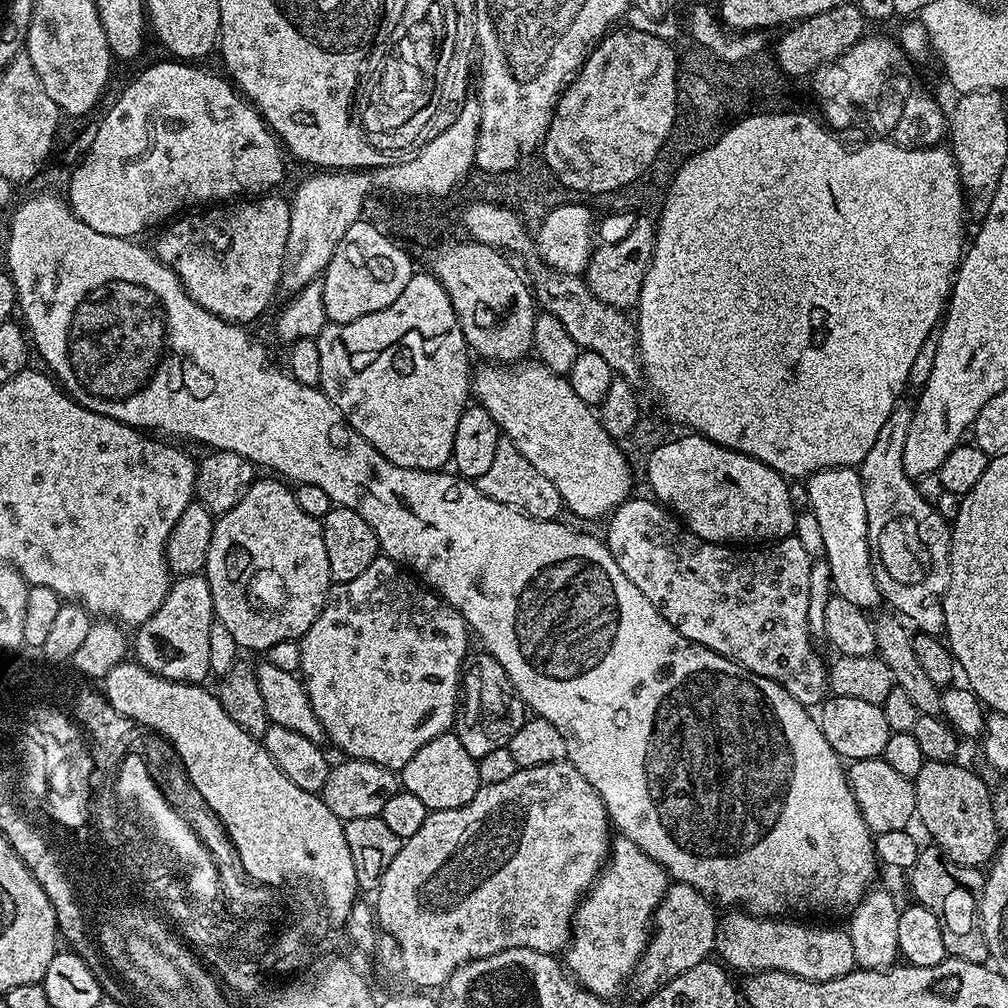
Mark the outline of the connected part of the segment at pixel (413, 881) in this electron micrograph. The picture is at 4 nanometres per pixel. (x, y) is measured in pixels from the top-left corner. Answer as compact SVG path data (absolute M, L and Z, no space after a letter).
M567 759L558 762L550 762L546 766L530 766L529 768L517 768L510 778L503 782L485 784L466 802L466 806L458 806L454 810L442 810L441 812L429 811L426 822L418 834L401 843L398 854L394 854L394 862L386 866L386 874L382 874L380 887L375 889L374 916L379 927L389 932L398 942L402 950L402 976L405 976L412 985L420 990L439 989L443 986L450 974L458 970L471 960L486 958L490 954L498 954L502 950L511 948L529 948L549 954L563 953L568 947L572 935L572 916L576 912L578 901L591 888L596 877L599 876L601 868L604 867L610 851L610 821L608 811L594 786L578 774L578 770Z

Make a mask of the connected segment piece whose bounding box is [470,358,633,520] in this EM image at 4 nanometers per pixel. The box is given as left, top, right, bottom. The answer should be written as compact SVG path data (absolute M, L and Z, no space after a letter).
M535 358L507 366L484 362L475 369L471 395L500 427L501 433L522 450L522 458L554 482L561 505L584 520L607 517L633 495L632 472L620 453L621 445L606 434L593 405L574 394L567 376L551 372Z

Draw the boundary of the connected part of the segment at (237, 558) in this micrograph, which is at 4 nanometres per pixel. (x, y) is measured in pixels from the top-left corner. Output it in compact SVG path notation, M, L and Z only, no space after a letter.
M263 478L253 480L249 488L244 491L244 496L241 500L213 523L210 550L208 551L203 571L203 575L208 577L210 594L216 611L215 619L222 626L226 626L226 630L230 630L237 649L244 650L244 648L249 648L250 651L260 652L260 654L267 653L268 648L278 642L299 641L300 637L306 634L306 630L310 630L310 626L314 626L314 618L318 618L318 614L324 608L324 603L328 601L328 589L334 583L332 571L330 570L330 558L326 558L326 542L324 541L324 530L321 521L310 518L310 514L304 513L298 507L295 491L283 479L268 479L272 480L263 480Z

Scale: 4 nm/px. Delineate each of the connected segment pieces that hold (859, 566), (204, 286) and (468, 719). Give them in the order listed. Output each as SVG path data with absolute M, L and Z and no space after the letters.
M827 468L807 477L807 507L818 518L822 529L823 559L830 566L835 595L854 602L865 610L879 609L882 597L872 573L872 551L866 526L866 502L862 495L862 478L856 468Z
M260 194L227 206L208 206L203 210L192 210L165 223L155 233L154 255L180 279L180 284L188 291L190 298L198 302L198 306L230 324L251 325L251 320L258 319L271 306L272 299L280 288L286 238L290 238L292 205L285 197L283 200L276 195L280 194Z
M475 652L467 657L462 669L462 703L456 713L454 731L466 754L479 762L493 750L508 747L510 738L514 738L514 734L522 730L526 719L526 705L510 682L504 667L489 652Z

